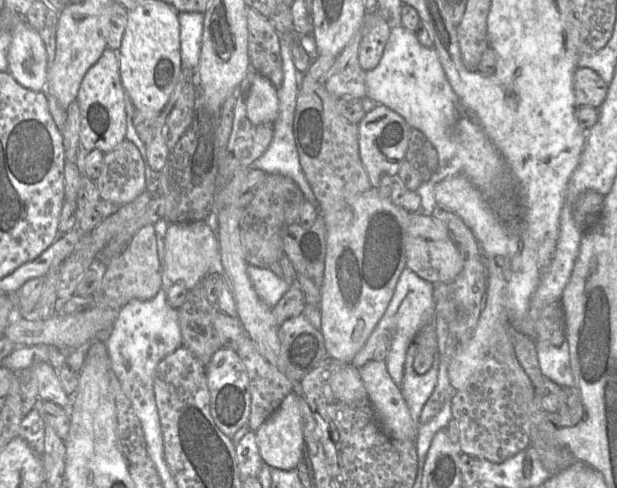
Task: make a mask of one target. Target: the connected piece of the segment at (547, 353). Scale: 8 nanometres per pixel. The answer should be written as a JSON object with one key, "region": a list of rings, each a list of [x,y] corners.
{"region":[[[567,341],[560,346],[536,346],[539,368],[542,374],[561,387],[575,387],[575,380],[572,373],[569,345]]]}

